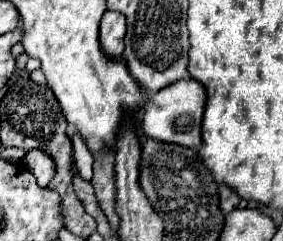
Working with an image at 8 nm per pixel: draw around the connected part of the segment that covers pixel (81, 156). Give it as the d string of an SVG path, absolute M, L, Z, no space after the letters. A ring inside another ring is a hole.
M73 135L71 139L73 139L73 147L75 147L73 157L75 157L77 171L85 181L91 181L91 177L93 177L93 169L91 169L93 167L93 155L87 151L87 145L83 143L81 135Z

